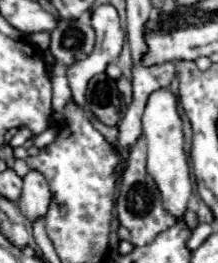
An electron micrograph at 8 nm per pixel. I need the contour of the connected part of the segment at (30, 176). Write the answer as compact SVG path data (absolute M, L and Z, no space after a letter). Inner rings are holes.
M29 171L23 177L23 195L17 201L19 211L29 221L37 221L47 215L49 203L51 203L51 191L47 187L45 177L37 171Z

